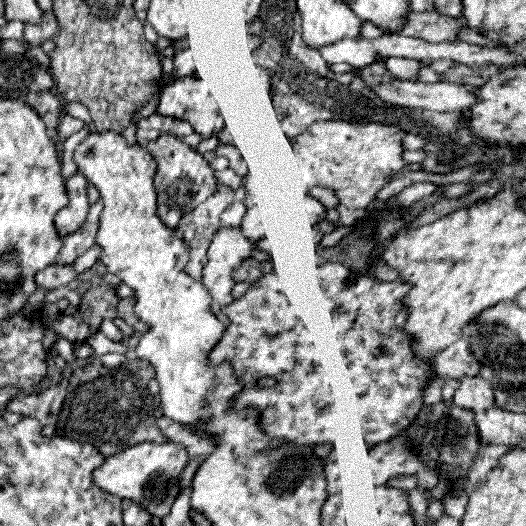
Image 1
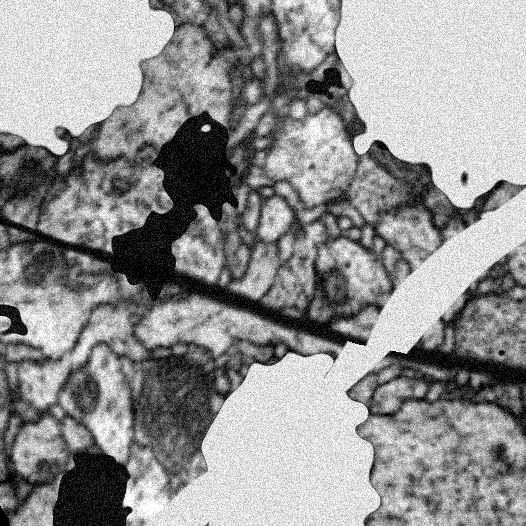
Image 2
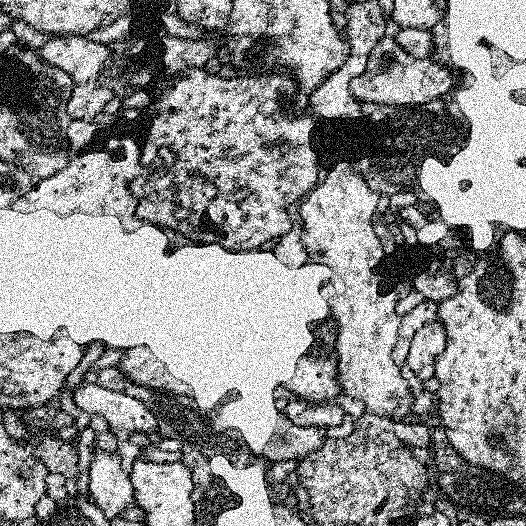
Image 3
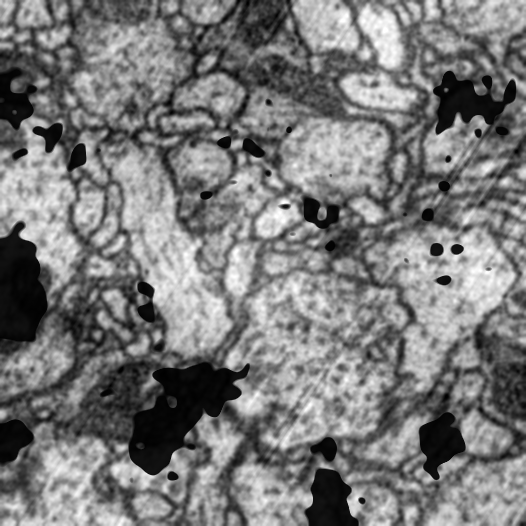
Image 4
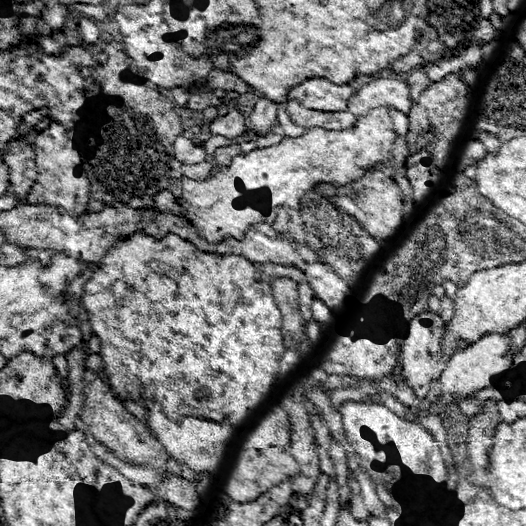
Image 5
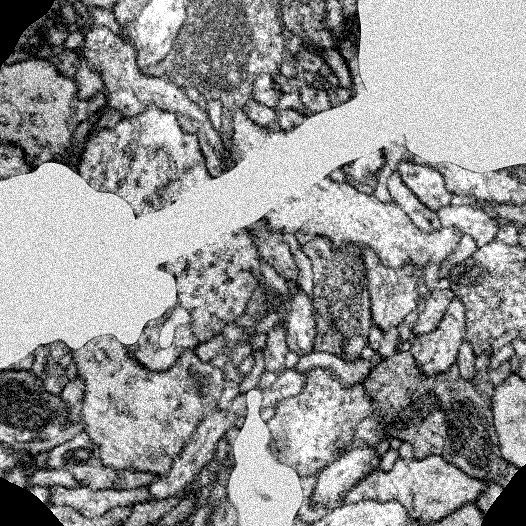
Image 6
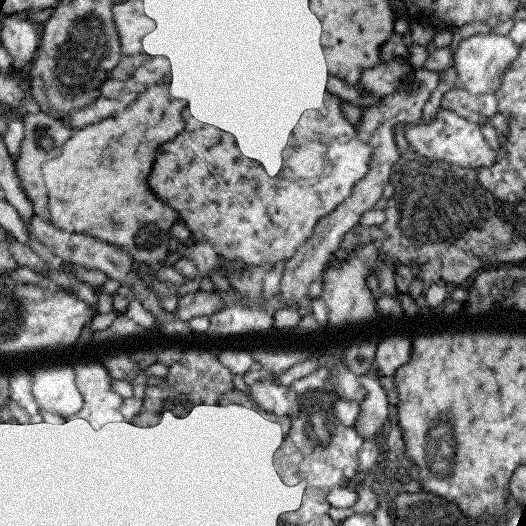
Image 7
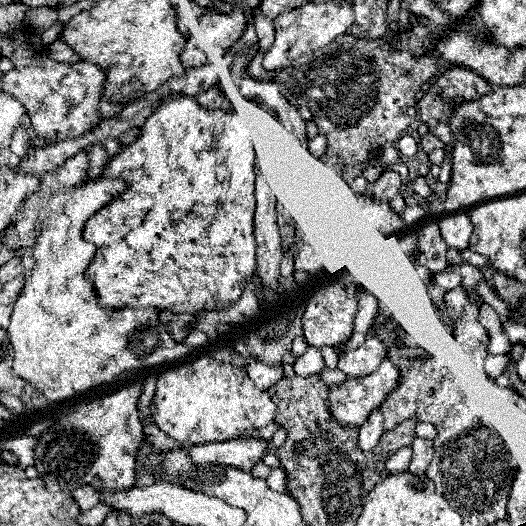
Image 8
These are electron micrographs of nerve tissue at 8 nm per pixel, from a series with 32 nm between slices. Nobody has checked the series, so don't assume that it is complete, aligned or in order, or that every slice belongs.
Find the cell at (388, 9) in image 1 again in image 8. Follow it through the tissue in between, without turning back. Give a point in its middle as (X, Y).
(216, 519)

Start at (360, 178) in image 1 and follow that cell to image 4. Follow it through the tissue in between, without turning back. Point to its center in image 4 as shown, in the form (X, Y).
(333, 158)

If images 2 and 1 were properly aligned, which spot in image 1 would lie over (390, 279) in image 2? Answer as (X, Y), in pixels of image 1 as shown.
(165, 137)

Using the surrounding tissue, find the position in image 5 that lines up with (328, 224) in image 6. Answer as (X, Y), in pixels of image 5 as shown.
(277, 191)

